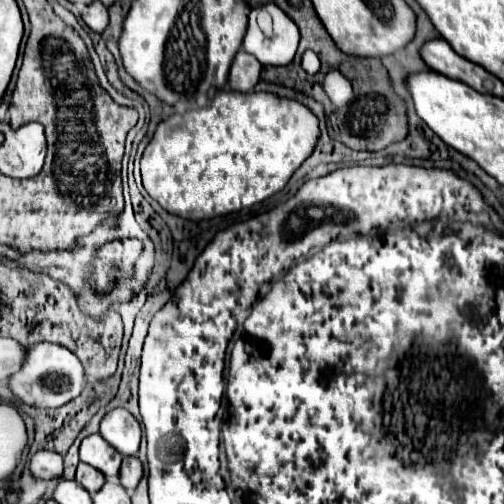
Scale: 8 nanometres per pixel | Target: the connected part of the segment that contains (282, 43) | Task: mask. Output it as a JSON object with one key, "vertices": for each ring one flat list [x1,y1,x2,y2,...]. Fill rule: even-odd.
{"vertices":[[262,5,258,9,250,11,250,19,248,19,248,29,244,35,244,43,242,49,250,55,254,55,262,66,286,66,296,55,298,49,298,39,300,39,300,31,296,27,296,23,276,5],[258,9,268,11,272,15,274,21,274,31,272,37,266,39,264,33,258,29,256,25,256,15]]}

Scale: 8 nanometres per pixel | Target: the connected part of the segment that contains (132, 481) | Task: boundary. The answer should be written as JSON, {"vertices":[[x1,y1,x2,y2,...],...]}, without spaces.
{"vertices":[[124,457,122,467,120,467,120,483,122,487,132,493,136,489,136,485,142,479,142,463,136,457]]}

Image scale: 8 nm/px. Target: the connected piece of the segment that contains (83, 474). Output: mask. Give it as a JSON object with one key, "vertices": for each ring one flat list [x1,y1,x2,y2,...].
{"vertices":[[80,463,78,465,78,471,76,471,76,483,80,483,90,495,94,495,102,485,104,485,104,475,98,471,98,469,94,469,94,467,90,467,90,465,86,465,86,463]]}

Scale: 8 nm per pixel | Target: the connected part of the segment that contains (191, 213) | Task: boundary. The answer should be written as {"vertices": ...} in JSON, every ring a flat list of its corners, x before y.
{"vertices":[[220,91,214,103,206,109,190,111,186,115,172,115,164,119,142,157,142,183,148,195,160,203,172,215,190,221,204,221,220,215,252,207,274,193,282,191,292,173,306,161,314,151,318,139,316,115,288,99,278,99,270,93,226,93]]}

